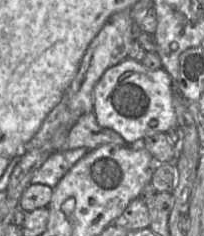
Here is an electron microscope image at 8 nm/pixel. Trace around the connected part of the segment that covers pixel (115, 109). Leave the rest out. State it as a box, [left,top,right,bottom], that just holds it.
[93,58,177,145]

